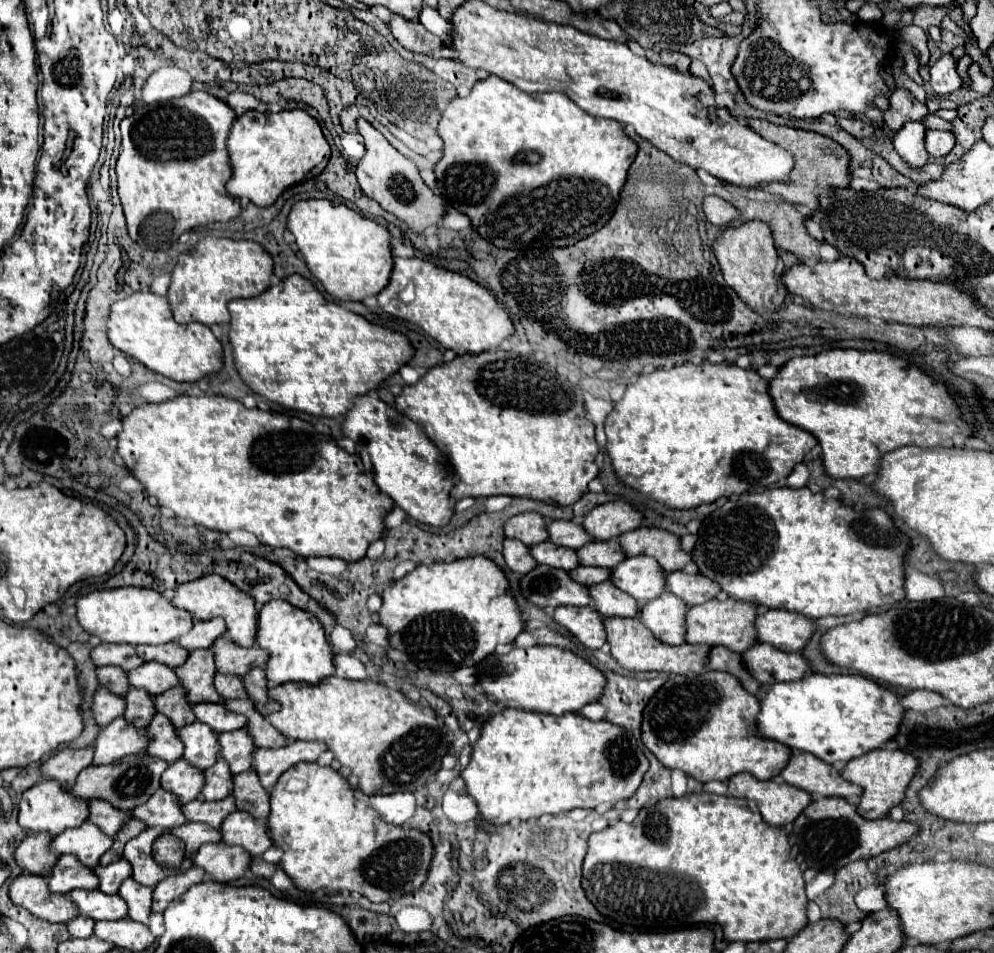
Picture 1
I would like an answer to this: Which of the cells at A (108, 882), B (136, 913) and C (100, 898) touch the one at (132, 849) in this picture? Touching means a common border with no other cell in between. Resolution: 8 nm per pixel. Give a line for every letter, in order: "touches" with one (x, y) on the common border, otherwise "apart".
A: touches (130, 864)
B: touches (140, 883)
C: apart

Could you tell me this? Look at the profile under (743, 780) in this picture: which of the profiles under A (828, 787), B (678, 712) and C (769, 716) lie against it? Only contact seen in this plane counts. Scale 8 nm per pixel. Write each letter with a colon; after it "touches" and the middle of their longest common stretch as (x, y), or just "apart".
A: touches (795, 786)
B: touches (753, 776)
C: apart

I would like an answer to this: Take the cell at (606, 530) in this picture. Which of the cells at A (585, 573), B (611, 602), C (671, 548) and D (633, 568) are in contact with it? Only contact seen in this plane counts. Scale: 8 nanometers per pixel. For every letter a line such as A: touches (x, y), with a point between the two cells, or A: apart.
A: apart
B: apart
C: touches (630, 530)
D: apart

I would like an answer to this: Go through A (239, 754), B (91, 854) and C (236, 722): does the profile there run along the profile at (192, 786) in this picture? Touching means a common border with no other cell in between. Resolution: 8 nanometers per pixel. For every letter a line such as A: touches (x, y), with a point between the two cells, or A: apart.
A: apart
B: apart
C: apart

